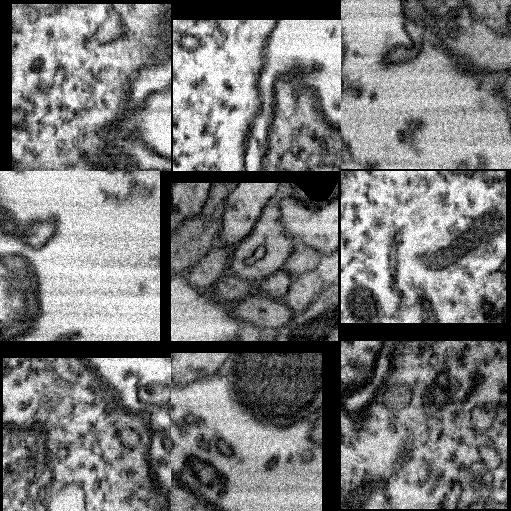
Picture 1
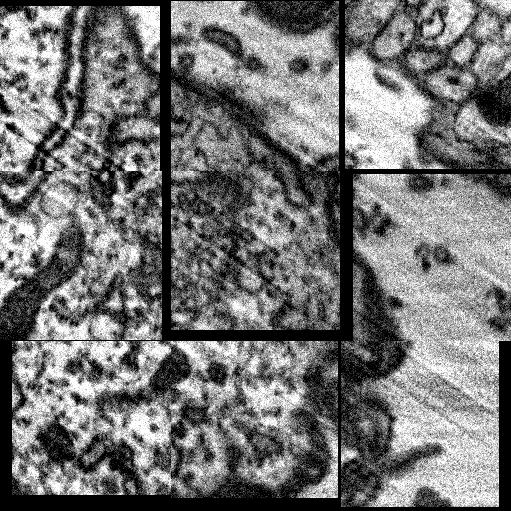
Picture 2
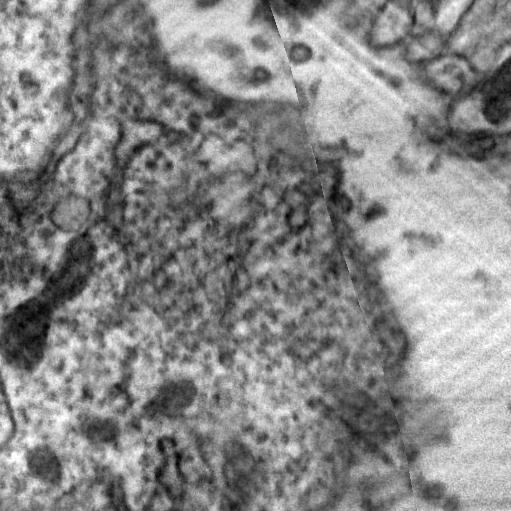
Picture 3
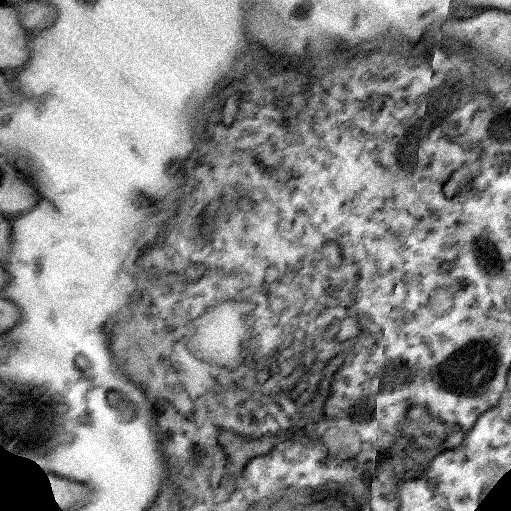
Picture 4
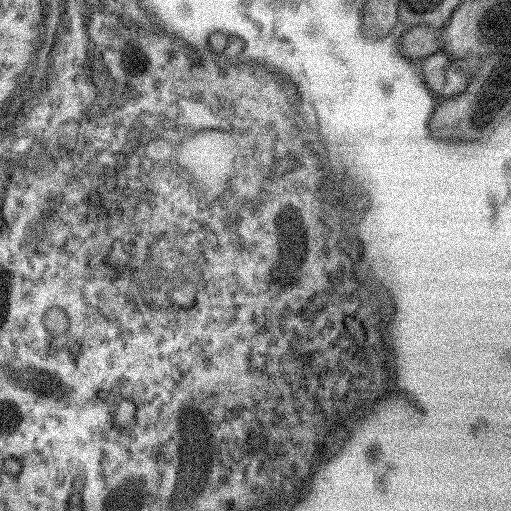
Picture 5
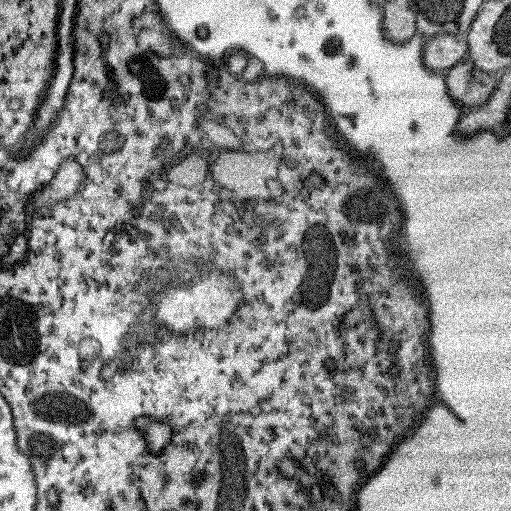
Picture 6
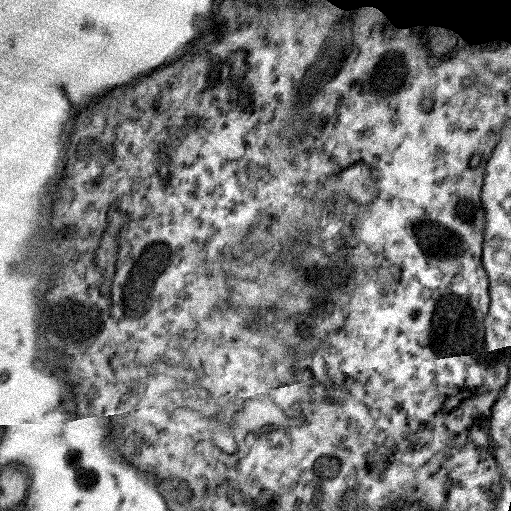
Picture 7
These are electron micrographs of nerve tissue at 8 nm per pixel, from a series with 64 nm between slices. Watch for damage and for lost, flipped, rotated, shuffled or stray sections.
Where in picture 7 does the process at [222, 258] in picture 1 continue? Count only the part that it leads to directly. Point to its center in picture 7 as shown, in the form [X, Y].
[11, 483]

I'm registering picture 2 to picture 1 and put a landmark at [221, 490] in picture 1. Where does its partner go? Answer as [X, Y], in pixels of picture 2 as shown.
[242, 103]

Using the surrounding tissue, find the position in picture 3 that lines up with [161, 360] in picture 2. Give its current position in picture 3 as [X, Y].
[152, 388]

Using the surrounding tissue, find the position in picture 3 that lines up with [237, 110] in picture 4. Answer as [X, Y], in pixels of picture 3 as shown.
[380, 338]

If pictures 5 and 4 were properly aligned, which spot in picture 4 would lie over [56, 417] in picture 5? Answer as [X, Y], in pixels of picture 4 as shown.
[507, 233]

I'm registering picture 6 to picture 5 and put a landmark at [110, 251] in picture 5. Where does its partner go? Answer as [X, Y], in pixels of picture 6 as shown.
[139, 277]

